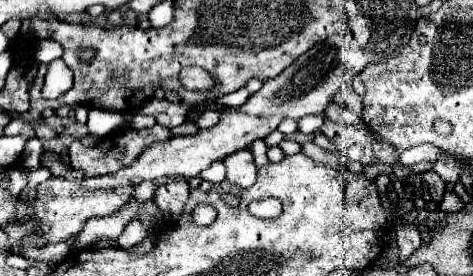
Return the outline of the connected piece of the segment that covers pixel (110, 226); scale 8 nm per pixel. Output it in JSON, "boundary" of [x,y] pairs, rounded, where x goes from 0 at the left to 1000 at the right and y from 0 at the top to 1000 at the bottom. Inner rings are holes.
{"boundary":[[[285,721],[260,746],[254,768],[237,775],[237,783],[224,783],[224,790],[195,790],[178,812],[173,841],[161,855],[156,884],[165,899],[182,899],[199,862],[233,862],[233,870],[245,870],[262,819],[266,819],[277,797],[292,790],[292,764],[300,750],[302,736],[292,732]]]}

